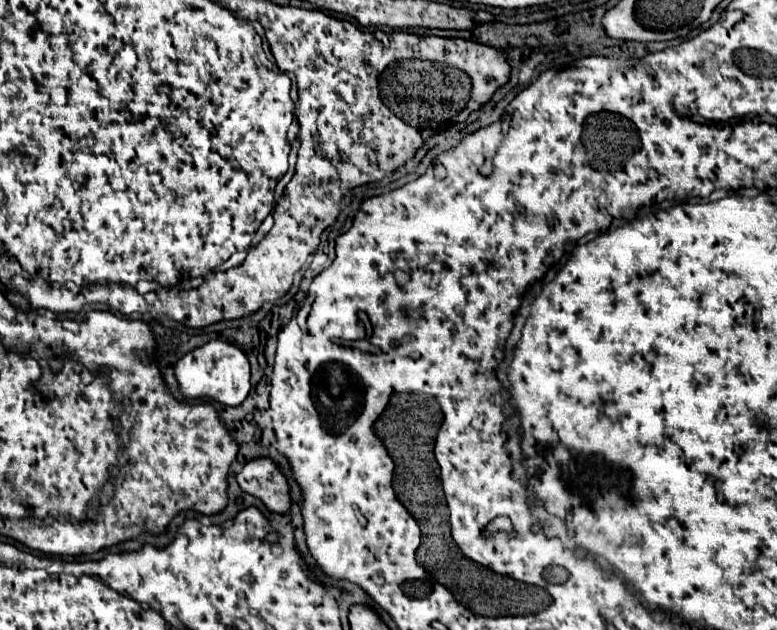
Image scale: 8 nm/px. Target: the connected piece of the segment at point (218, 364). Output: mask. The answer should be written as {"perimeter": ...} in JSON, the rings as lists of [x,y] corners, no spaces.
{"perimeter":[[[209,341],[187,355],[183,355],[175,363],[175,379],[179,383],[179,393],[185,399],[203,399],[203,401],[217,401],[221,405],[237,407],[241,405],[251,389],[249,383],[249,361],[245,353],[225,341]]]}

